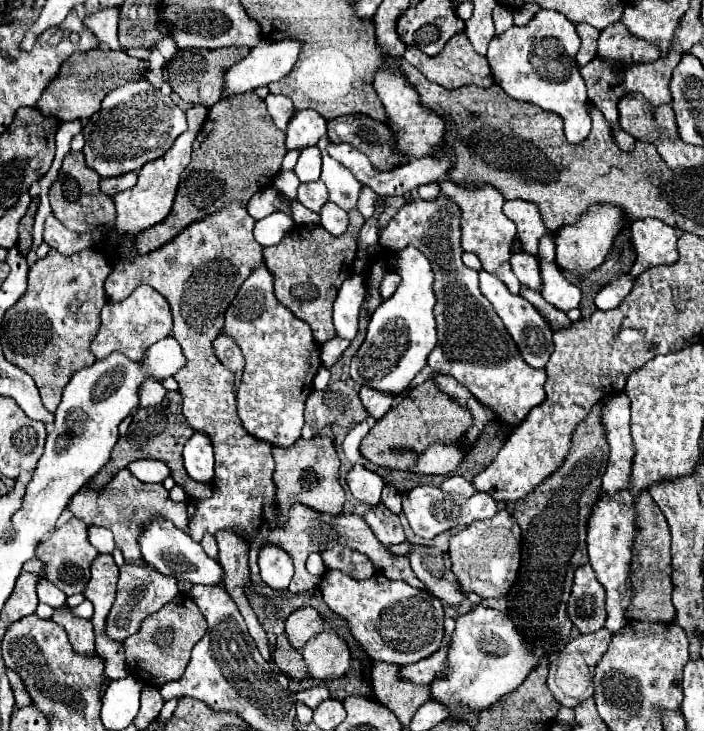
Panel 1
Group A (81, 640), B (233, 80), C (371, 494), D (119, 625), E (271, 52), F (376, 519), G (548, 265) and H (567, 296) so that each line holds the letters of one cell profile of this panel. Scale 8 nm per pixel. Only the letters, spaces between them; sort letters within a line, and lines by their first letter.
A
B E
C
D
F
G H

